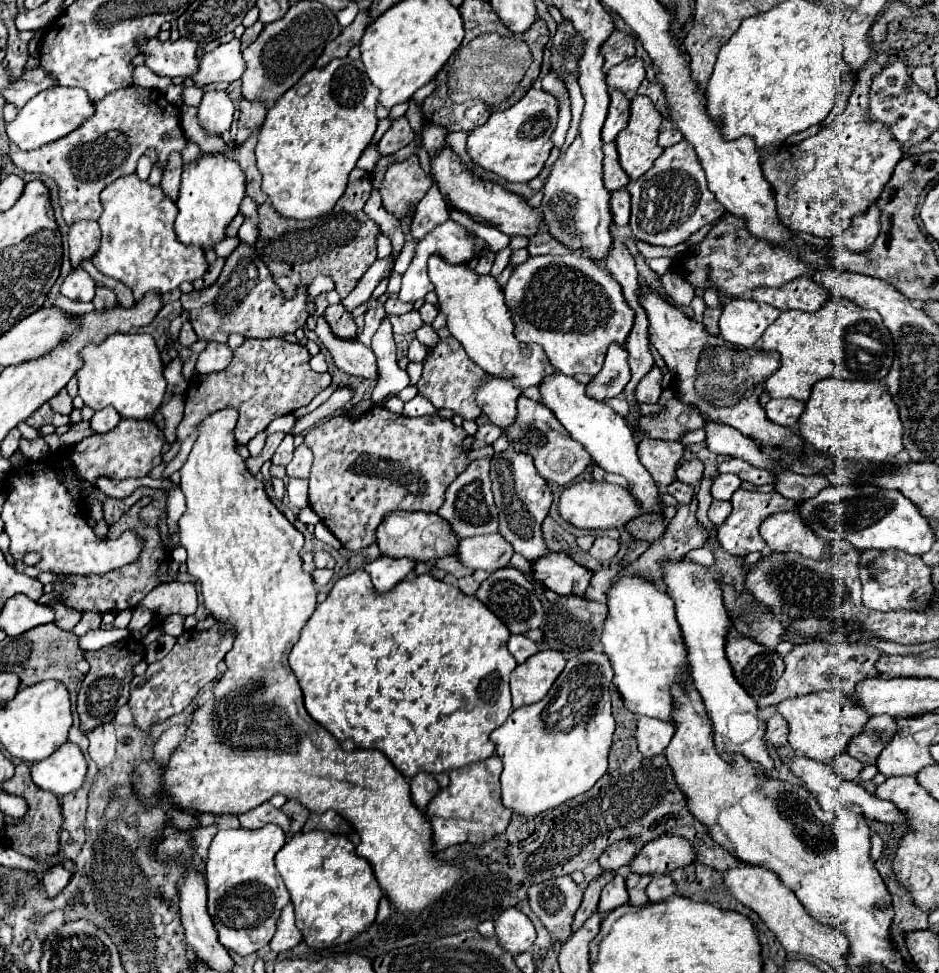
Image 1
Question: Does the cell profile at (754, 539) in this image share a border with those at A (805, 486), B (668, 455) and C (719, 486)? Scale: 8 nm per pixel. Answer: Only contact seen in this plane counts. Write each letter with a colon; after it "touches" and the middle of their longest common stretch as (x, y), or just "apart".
A: touches (785, 497)
B: apart
C: touches (733, 493)

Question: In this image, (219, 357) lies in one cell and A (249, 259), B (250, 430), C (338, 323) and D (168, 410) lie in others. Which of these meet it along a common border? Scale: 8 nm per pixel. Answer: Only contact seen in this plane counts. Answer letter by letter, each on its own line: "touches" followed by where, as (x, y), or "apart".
A: touches (216, 341)
B: touches (217, 371)
C: apart
D: apart

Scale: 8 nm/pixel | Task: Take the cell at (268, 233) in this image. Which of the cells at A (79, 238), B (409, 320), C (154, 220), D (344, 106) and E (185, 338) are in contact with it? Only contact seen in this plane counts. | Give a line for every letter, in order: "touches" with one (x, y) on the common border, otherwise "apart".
A: apart
B: apart
C: apart
D: touches (319, 216)
E: apart

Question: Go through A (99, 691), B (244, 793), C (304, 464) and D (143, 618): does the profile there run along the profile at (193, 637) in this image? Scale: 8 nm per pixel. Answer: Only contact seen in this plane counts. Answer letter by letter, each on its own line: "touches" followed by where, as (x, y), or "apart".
A: touches (129, 688)
B: touches (232, 643)
C: apart
D: apart

